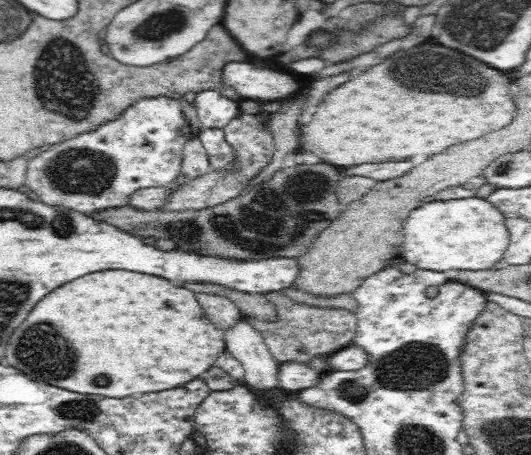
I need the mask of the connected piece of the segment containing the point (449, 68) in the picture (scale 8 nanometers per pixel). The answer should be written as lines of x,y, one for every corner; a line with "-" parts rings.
432,41
418,46
410,45
410,47
412,48
402,51
403,62
410,63
409,59
413,59
412,63
419,64
400,65
400,51
397,51
390,56
392,63
388,73
386,73
386,67
375,65
370,71
364,71
358,79
346,81
344,85
332,89
316,105
316,113
312,121
298,128
300,147
318,155
324,163
336,165
336,167
400,161
400,159
414,157
418,153
438,154
452,143
484,135
490,130
508,124
508,121
515,117
515,107
509,97
513,80
507,75
486,67
484,63
468,55
452,49
444,49

